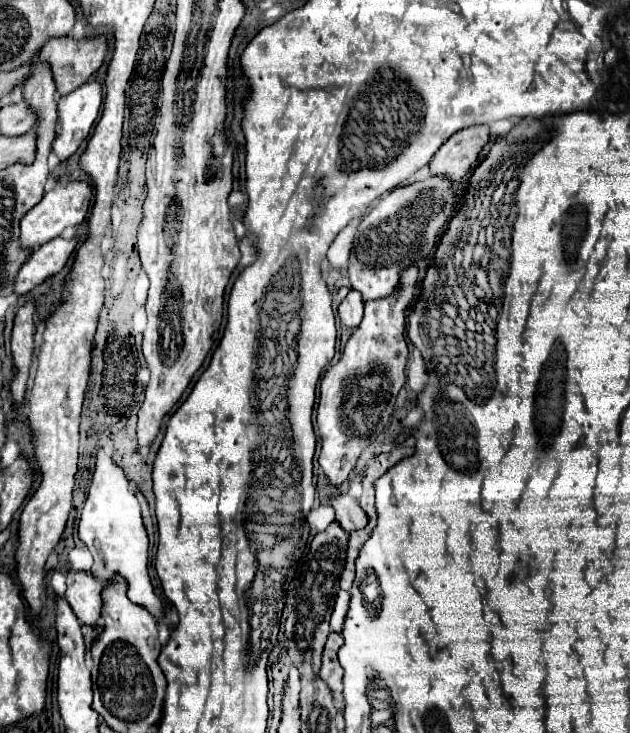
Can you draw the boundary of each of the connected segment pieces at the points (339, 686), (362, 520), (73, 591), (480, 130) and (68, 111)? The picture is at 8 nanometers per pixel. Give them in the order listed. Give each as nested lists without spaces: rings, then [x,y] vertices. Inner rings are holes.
[[[329,633],[329,639],[327,639],[325,649],[323,649],[323,663],[319,669],[319,677],[321,677],[321,681],[327,683],[327,687],[333,693],[335,703],[339,703],[339,711],[343,713],[343,683],[341,683],[343,669],[337,661],[339,645],[343,645],[343,637],[337,633]]]
[[[335,495],[331,499],[331,505],[335,509],[335,519],[341,523],[341,527],[351,533],[355,529],[363,529],[367,525],[367,513],[359,507],[359,503],[349,495]]]
[[[69,571],[67,573],[67,591],[65,599],[79,617],[79,621],[87,625],[97,625],[101,613],[101,591],[103,583],[91,575],[91,571]]]
[[[475,125],[457,131],[431,159],[431,173],[445,175],[451,183],[459,183],[459,187],[465,185],[467,175],[473,171],[473,167],[477,167],[481,149],[489,143],[489,139],[491,131],[487,125]]]
[[[89,81],[85,85],[81,85],[79,89],[75,89],[73,93],[65,95],[63,99],[59,99],[59,105],[57,105],[57,113],[59,113],[59,135],[55,137],[53,141],[53,147],[51,151],[57,155],[59,161],[65,161],[69,159],[81,145],[83,139],[87,139],[97,115],[99,115],[99,107],[101,107],[101,85],[97,81]]]

